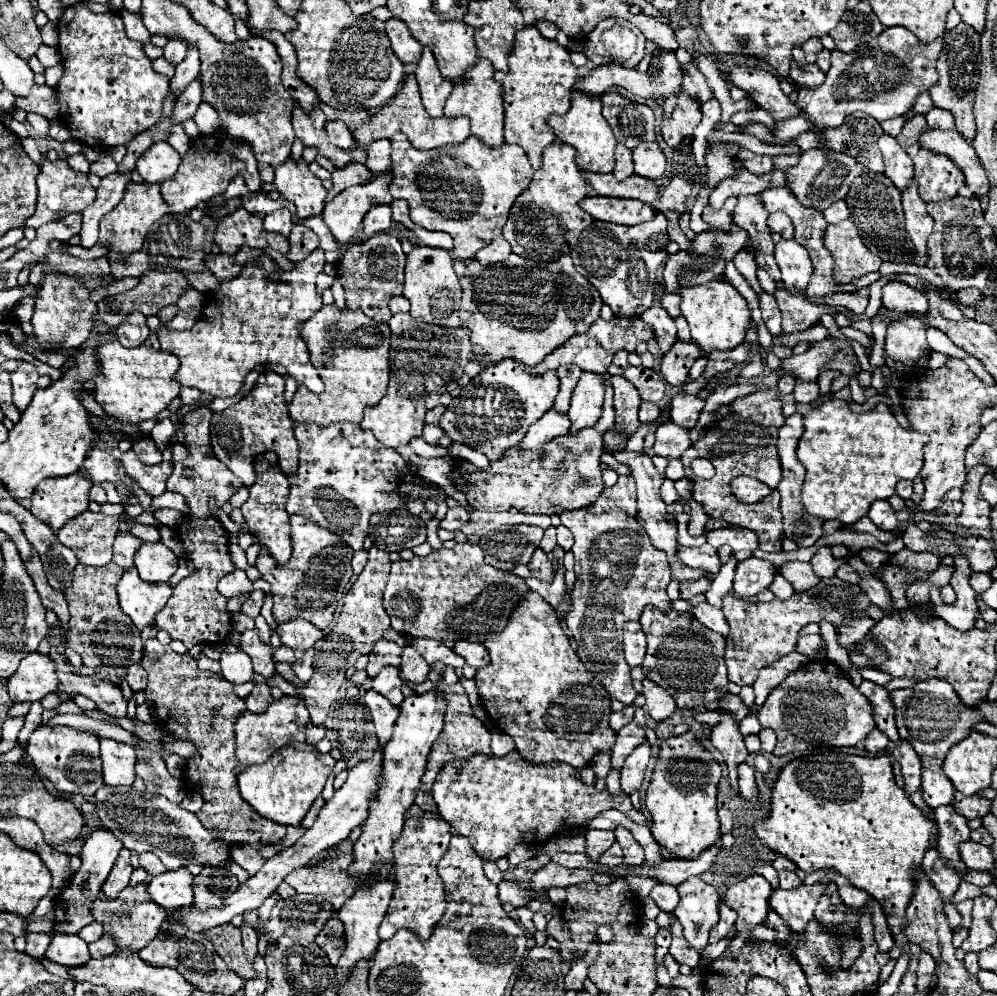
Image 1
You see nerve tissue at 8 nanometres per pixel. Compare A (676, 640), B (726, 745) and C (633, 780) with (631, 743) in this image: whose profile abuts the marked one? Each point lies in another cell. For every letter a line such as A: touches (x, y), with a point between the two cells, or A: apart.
A: apart
B: apart
C: touches (632, 752)

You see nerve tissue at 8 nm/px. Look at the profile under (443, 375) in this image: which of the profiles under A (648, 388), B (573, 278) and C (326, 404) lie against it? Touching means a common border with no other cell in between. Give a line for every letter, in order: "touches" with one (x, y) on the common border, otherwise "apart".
A: apart
B: touches (468, 337)
C: touches (388, 376)

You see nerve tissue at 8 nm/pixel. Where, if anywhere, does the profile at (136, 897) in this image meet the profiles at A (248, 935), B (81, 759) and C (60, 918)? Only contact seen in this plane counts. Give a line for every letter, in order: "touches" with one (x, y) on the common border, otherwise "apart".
A: apart
B: apart
C: touches (91, 908)

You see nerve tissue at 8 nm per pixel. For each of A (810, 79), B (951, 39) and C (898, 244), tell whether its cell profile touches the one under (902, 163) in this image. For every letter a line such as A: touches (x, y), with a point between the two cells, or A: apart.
A: apart
B: apart
C: touches (891, 182)

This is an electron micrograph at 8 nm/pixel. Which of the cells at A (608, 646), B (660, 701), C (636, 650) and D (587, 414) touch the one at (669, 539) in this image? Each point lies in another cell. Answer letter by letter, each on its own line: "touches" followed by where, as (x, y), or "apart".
A: touches (640, 524)
B: apart
C: apart
D: apart

